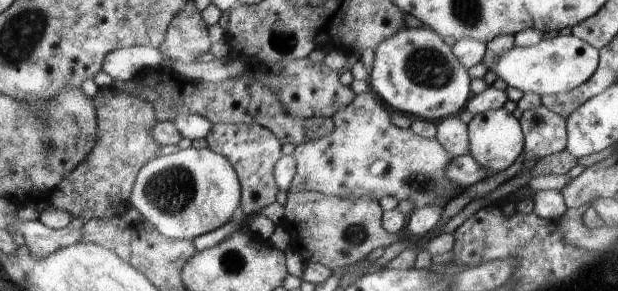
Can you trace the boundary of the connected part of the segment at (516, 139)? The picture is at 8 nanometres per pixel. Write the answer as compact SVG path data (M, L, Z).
M504 107L488 109L475 114L467 123L467 136L469 138L469 155L478 165L489 170L489 176L508 168L523 152L523 132L519 120L514 118L512 113L508 113Z

